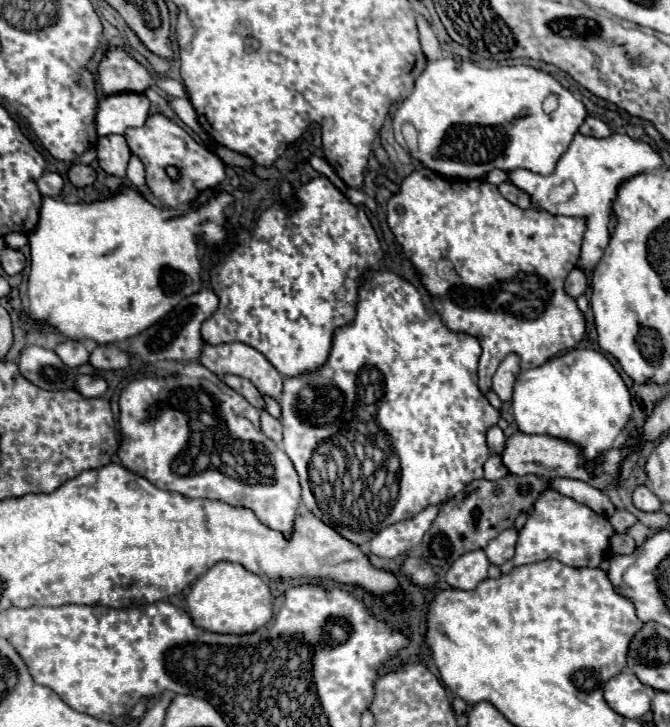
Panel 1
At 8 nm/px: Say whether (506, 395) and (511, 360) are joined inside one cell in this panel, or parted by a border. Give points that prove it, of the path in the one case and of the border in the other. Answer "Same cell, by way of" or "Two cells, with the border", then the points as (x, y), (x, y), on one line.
Same cell, by way of (501, 372)

